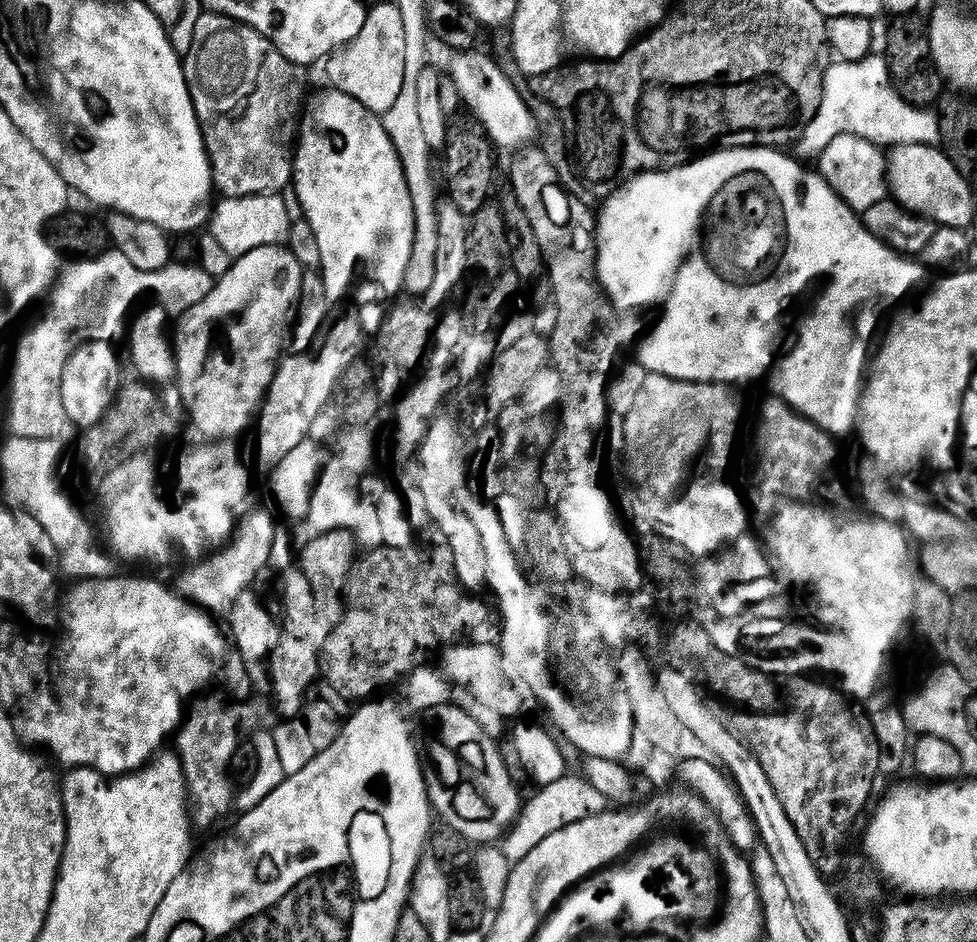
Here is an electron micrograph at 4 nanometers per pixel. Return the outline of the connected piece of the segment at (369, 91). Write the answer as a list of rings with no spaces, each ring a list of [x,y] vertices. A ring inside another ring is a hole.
[[[388,2],[388,4],[376,4],[365,11],[362,30],[358,30],[358,34],[354,34],[354,38],[350,38],[350,42],[343,48],[327,57],[326,65],[328,64],[328,76],[332,79],[329,80],[331,87],[350,94],[350,98],[362,102],[362,106],[366,106],[372,112],[382,114],[388,109],[390,102],[398,98],[398,90],[402,90],[405,62],[406,30],[402,26],[402,14],[395,2]]]

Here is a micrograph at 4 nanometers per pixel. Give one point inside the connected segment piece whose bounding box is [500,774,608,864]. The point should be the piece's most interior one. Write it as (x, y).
(564, 799)

